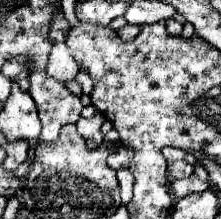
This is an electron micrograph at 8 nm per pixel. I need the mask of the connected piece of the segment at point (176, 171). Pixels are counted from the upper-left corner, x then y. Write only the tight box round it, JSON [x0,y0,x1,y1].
[168,160,194,180]

